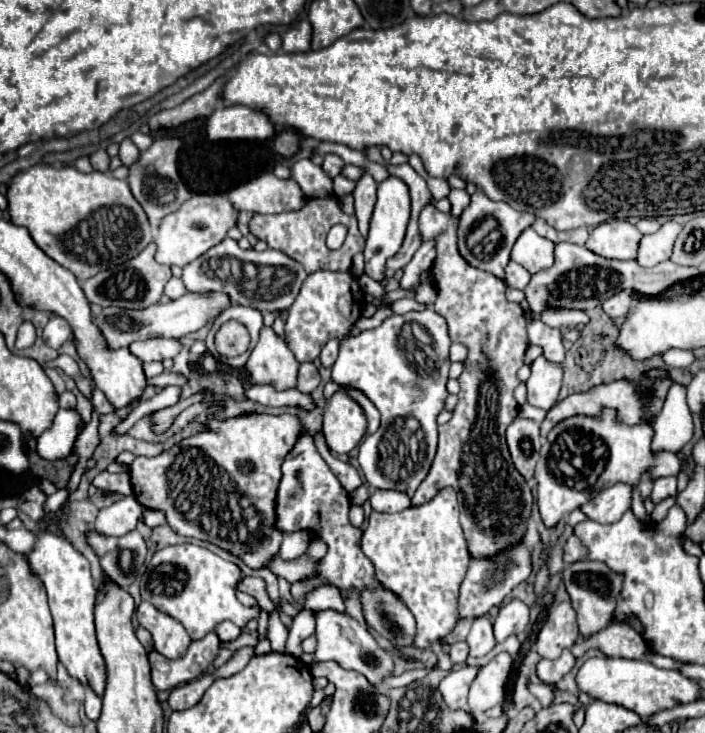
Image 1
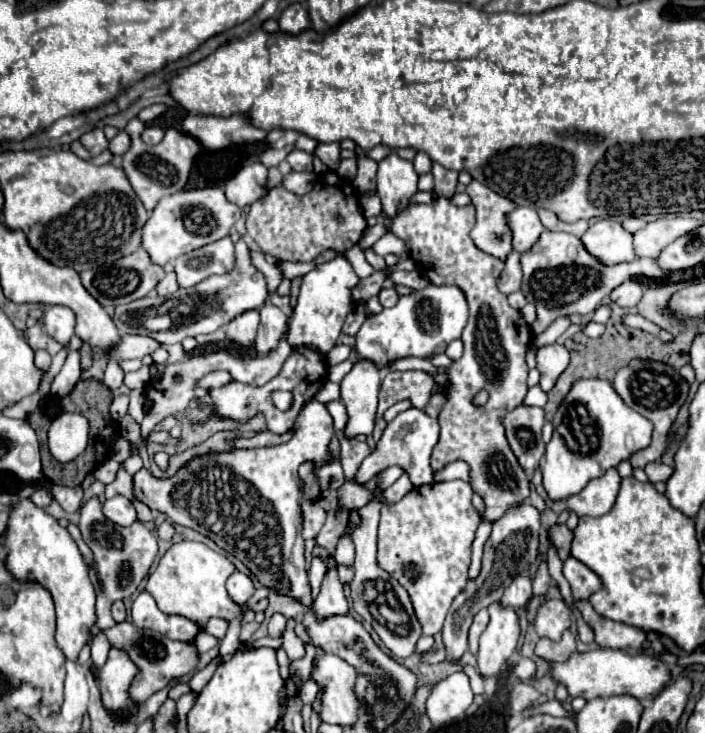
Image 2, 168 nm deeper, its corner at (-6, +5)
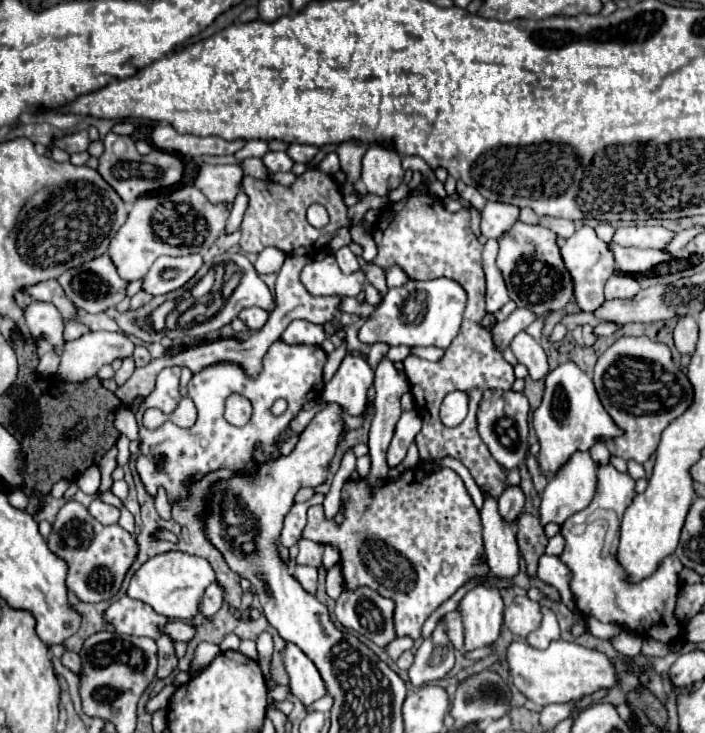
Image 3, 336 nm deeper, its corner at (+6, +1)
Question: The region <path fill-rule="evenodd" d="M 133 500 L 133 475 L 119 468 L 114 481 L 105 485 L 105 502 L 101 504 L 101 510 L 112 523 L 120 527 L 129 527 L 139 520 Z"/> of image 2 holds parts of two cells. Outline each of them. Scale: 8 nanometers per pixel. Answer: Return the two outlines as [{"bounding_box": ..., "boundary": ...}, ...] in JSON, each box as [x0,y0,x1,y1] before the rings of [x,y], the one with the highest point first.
[{"bounding_box":[105,468,135,500],"boundary":[[[119,468],[112,483],[105,485],[105,500],[112,499],[115,495],[122,495],[127,497],[129,500],[135,500],[133,491],[133,475],[127,473],[123,468]]]},{"bounding_box":[101,495,139,527],"boundary":[[[115,495],[112,499],[105,500],[101,504],[101,510],[109,521],[120,525],[120,527],[129,527],[139,520],[133,500],[129,500],[122,495]]]}]

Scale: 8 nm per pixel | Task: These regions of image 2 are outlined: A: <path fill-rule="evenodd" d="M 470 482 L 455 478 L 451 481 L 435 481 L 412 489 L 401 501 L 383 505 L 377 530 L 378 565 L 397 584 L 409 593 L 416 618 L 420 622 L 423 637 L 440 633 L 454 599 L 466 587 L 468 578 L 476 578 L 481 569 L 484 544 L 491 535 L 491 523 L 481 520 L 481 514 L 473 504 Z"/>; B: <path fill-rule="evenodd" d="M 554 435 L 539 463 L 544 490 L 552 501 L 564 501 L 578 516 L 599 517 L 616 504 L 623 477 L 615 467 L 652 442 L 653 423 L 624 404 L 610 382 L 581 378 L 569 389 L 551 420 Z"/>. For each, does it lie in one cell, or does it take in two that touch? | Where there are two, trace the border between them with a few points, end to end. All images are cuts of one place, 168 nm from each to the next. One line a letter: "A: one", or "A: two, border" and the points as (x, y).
A: two, border (481, 520), (475, 530), (471, 546), (468, 568), (469, 577)
B: two, border (614, 468), (609, 468), (601, 476), (592, 478), (578, 492), (572, 494), (564, 501)

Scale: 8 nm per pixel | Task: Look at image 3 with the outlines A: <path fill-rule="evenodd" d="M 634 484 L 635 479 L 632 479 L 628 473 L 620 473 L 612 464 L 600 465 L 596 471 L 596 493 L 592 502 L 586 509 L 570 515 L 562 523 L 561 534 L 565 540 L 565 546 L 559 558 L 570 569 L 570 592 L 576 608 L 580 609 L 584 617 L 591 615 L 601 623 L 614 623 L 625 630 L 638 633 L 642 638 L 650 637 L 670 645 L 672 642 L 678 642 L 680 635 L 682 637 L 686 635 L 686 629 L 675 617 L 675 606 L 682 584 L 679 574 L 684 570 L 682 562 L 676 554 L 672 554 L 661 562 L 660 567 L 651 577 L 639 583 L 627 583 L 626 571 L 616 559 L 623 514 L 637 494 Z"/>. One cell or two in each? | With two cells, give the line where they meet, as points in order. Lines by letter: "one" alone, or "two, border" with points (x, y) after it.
A: one

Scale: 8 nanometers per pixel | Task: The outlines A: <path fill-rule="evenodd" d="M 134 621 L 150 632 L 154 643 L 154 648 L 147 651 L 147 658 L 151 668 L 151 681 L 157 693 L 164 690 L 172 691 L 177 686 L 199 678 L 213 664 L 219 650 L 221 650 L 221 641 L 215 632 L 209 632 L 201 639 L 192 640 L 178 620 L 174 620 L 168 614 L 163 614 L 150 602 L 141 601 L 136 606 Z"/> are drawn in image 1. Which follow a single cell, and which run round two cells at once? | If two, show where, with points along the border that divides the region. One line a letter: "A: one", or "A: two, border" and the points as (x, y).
A: two, border (192, 640), (186, 647), (185, 652), (175, 658), (164, 656), (154, 647)

